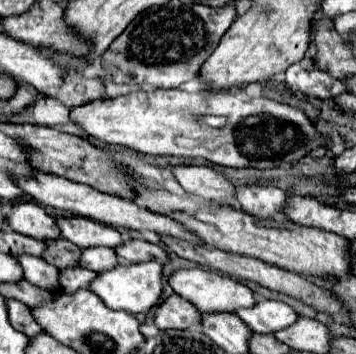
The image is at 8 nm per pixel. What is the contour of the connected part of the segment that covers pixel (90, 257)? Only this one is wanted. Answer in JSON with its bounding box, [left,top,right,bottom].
[79,248,119,272]

